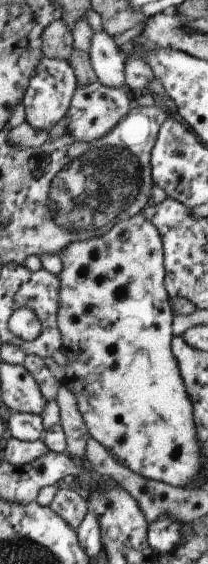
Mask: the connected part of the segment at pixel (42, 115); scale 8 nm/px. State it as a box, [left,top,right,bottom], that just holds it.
[23,56,77,132]

